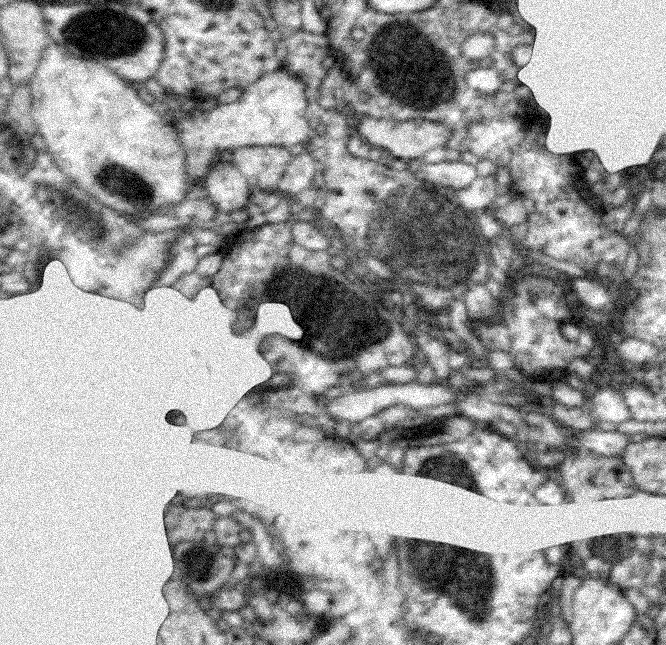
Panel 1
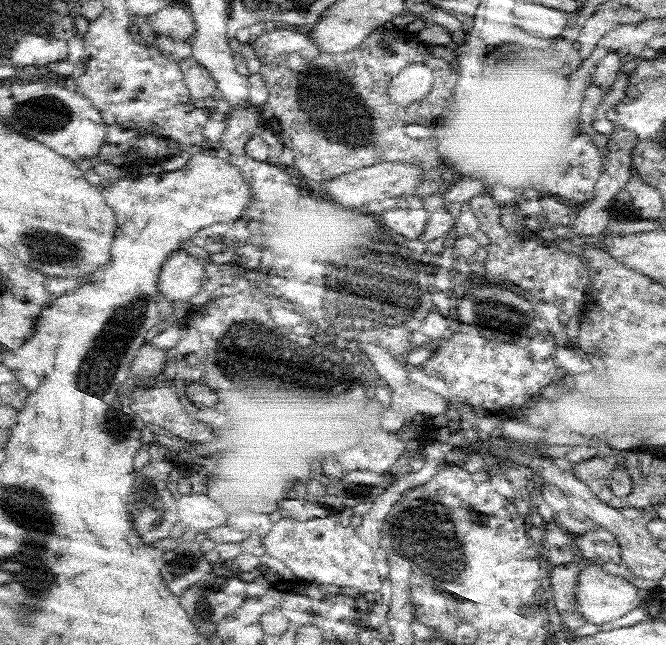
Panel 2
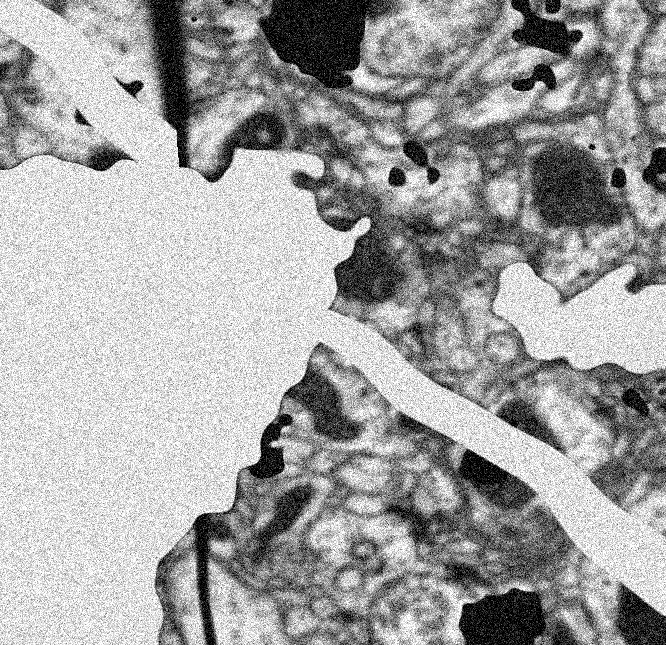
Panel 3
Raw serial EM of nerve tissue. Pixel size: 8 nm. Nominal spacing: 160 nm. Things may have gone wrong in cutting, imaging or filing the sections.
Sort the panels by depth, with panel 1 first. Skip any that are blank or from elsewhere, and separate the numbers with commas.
1, 2, 3

